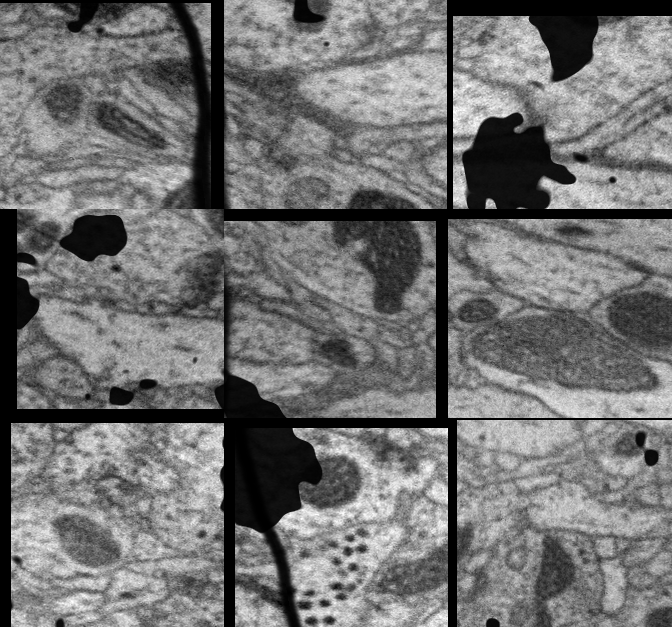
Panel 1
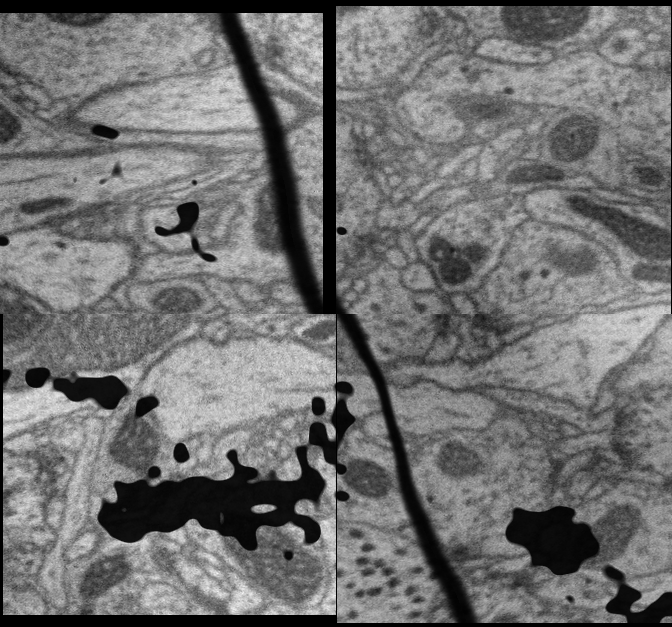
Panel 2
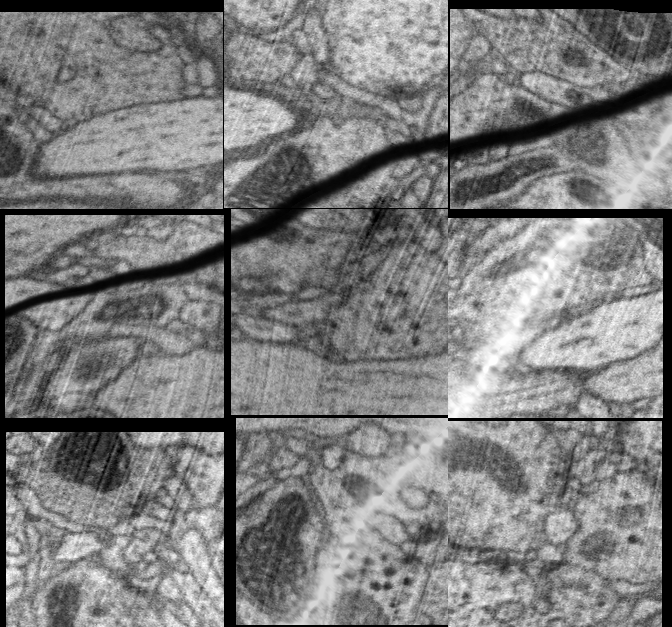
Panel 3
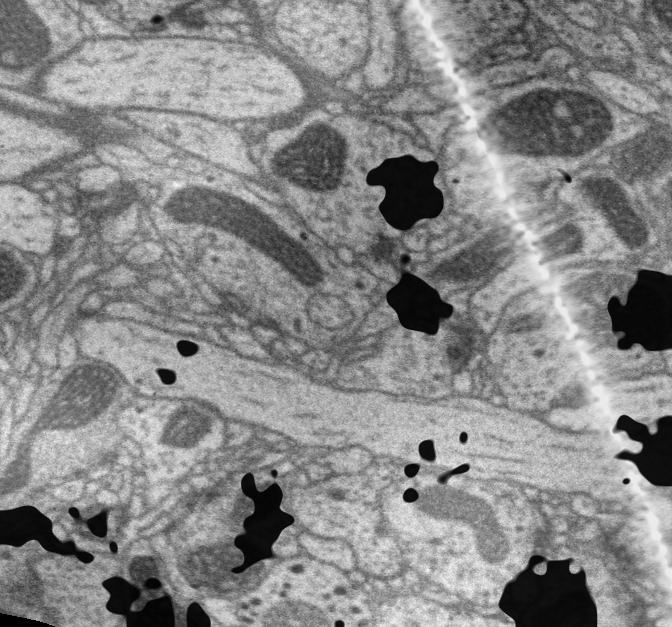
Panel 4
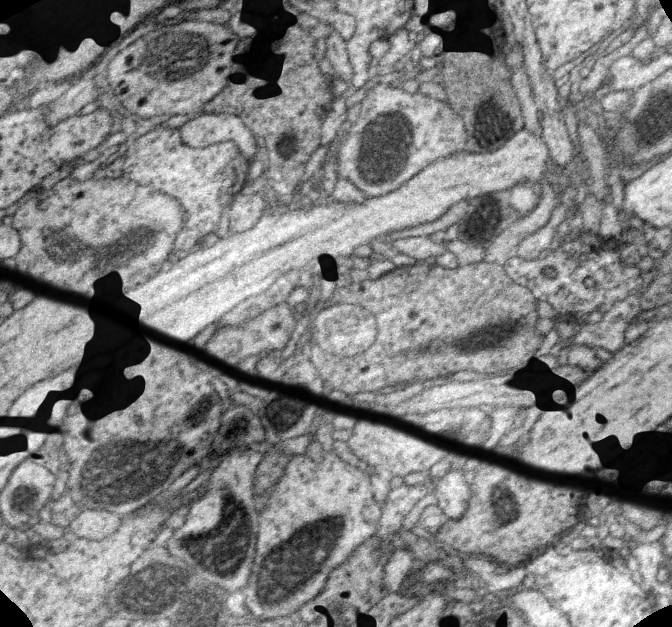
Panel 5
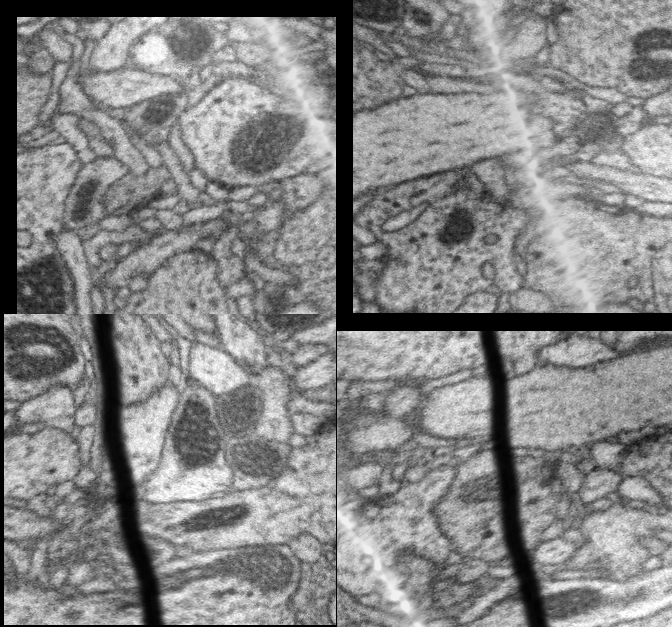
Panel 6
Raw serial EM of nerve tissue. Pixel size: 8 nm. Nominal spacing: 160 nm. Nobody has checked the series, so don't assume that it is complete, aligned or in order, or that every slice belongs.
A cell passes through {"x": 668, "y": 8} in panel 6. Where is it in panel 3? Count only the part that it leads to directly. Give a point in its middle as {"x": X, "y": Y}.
{"x": 252, "y": 59}

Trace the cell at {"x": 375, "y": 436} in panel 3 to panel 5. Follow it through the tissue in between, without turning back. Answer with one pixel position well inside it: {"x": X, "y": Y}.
{"x": 245, "y": 212}

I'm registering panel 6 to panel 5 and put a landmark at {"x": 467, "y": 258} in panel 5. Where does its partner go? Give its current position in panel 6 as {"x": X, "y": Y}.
{"x": 548, "y": 307}

